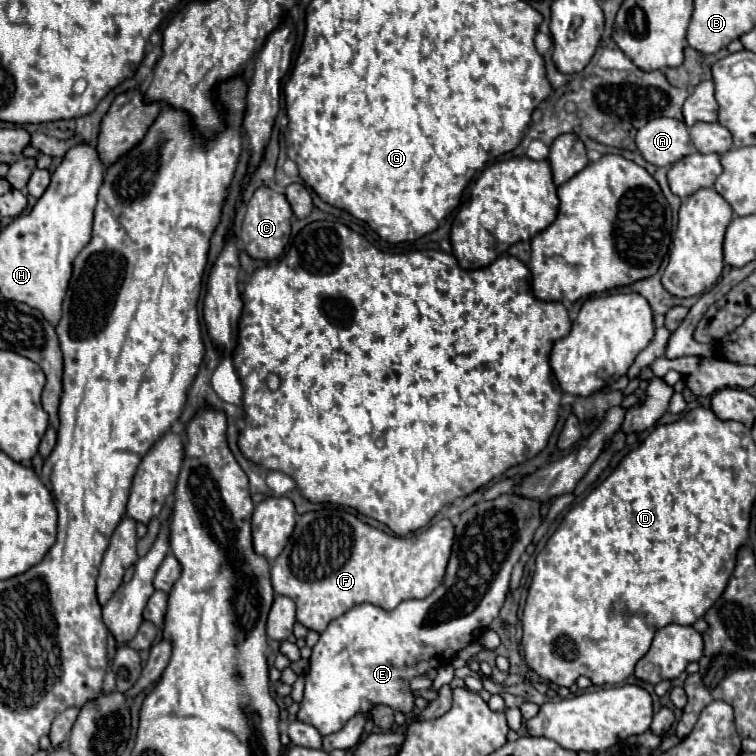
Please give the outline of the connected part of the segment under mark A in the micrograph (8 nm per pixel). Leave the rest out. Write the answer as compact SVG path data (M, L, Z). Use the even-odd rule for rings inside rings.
M658 117L636 133L636 147L642 157L658 167L672 165L682 157L694 153L684 121Z

